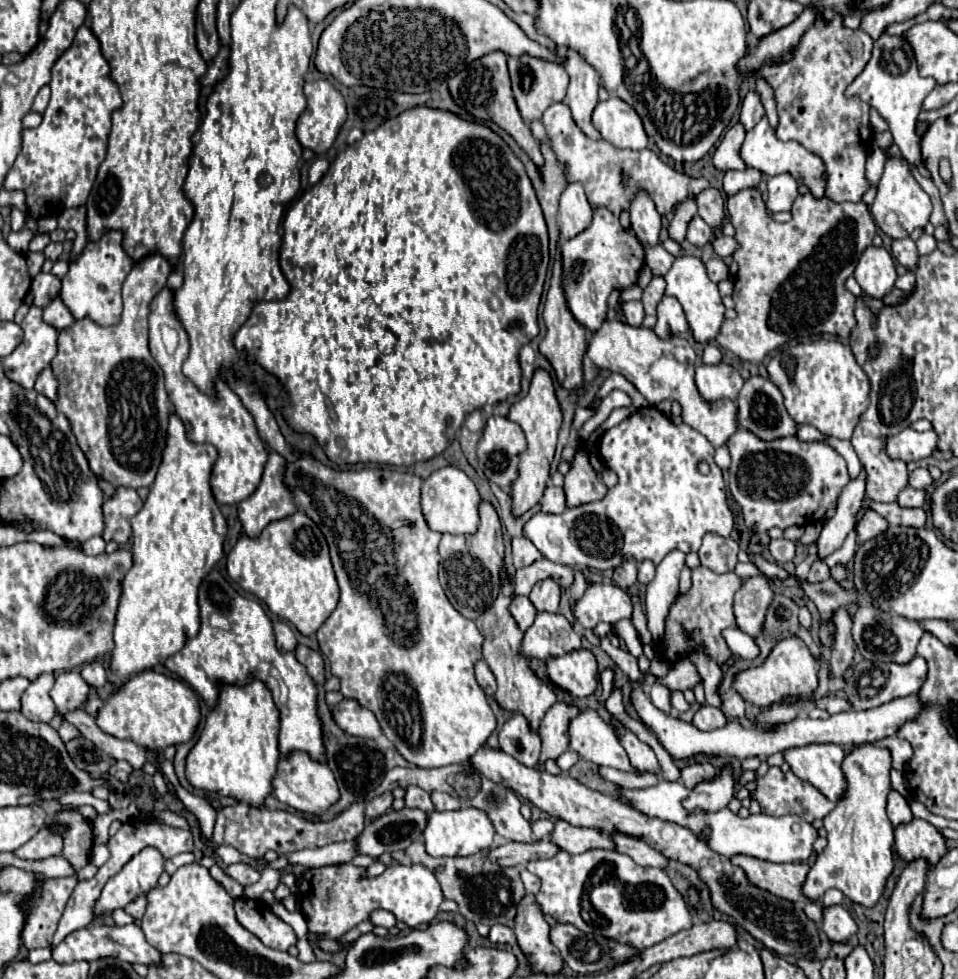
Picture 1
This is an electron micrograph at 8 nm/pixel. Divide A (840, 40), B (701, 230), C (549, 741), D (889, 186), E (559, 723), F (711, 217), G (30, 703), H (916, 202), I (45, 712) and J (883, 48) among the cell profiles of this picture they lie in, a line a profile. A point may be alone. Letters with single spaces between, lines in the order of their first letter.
A
B
C E
D H
F
G I
J

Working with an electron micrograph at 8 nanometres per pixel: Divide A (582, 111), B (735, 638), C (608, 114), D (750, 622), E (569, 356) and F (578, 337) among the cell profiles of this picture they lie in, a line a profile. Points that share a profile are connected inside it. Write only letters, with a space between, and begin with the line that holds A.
A
B
C
D
E F

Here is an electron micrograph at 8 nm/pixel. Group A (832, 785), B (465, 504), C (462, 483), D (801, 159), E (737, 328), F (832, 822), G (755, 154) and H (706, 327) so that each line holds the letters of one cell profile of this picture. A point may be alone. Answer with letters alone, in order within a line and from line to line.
A
B C
D G
E
F
H

